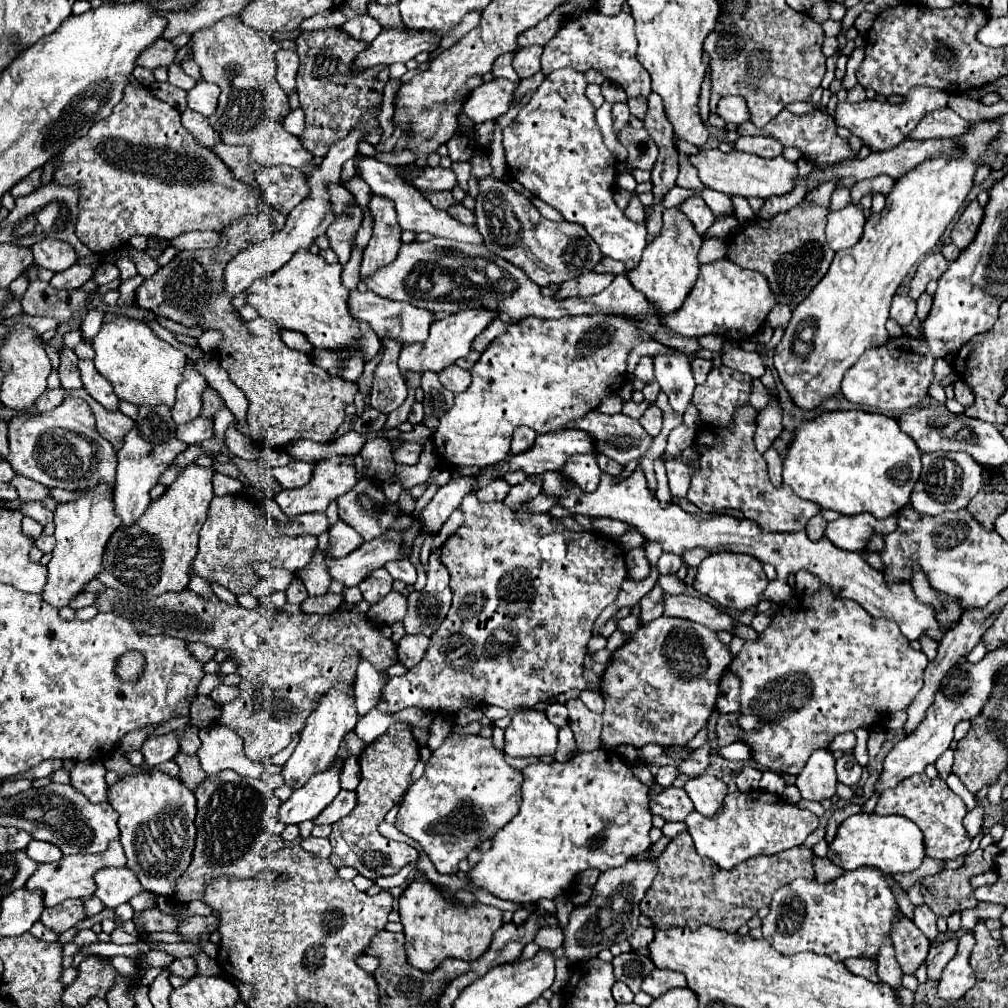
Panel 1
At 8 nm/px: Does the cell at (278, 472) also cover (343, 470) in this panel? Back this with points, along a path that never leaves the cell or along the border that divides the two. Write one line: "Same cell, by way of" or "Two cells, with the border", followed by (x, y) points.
Two cells, with the border (284, 488), (296, 489), (299, 487), (307, 486), (307, 483), (311, 482), (311, 477), (314, 475), (315, 464)

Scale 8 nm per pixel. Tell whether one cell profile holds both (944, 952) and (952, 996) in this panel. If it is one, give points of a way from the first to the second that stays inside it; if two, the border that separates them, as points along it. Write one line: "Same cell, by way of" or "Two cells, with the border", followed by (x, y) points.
Two cells, with the border (938, 980), (947, 963), (954, 960), (958, 951), (959, 939)

